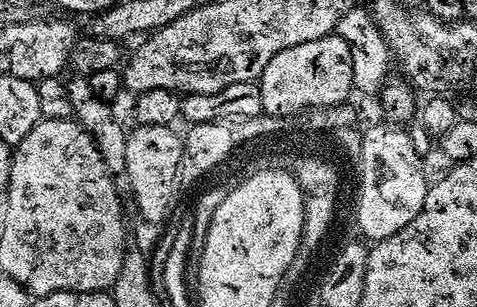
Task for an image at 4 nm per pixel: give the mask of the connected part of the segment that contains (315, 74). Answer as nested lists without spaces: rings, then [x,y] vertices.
[[[336,32],[323,36],[307,44],[295,44],[295,48],[287,48],[279,52],[279,56],[271,56],[267,68],[263,68],[259,79],[261,88],[261,109],[269,115],[297,116],[302,111],[319,109],[320,106],[339,106],[346,101],[348,94],[354,93],[353,65],[351,64],[351,48]]]

